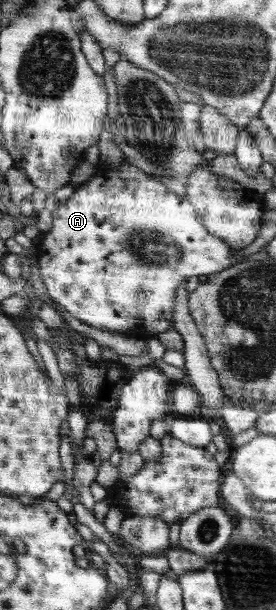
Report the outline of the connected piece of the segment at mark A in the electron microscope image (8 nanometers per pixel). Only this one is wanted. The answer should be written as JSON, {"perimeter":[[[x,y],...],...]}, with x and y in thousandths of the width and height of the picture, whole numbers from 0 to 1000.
{"perimeter":[[[457,257],[420,274],[355,274],[351,290],[275,305],[264,320],[214,330],[188,346],[192,370],[152,384],[141,402],[120,408],[141,425],[149,457],[178,487],[319,534],[460,549],[475,539],[504,538],[536,554],[554,546],[598,548],[630,533],[638,482],[670,457],[797,448],[866,433],[884,421],[848,418],[844,405],[757,382],[678,325],[605,311],[583,297],[547,293]]]}

